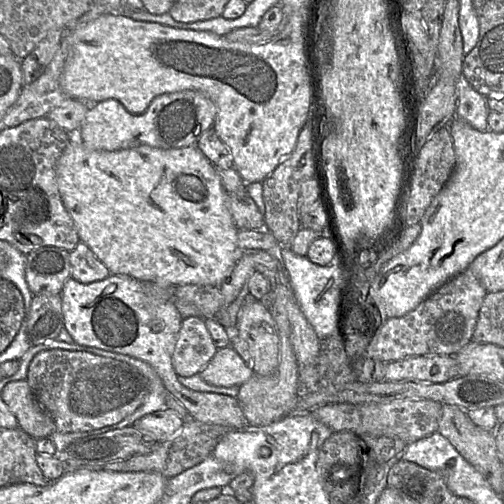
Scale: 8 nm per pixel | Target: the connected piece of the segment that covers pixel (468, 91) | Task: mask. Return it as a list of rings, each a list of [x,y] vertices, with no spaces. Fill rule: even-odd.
[[[463,77],[457,81],[458,99],[455,116],[464,120],[477,131],[488,130],[487,97],[477,92]]]

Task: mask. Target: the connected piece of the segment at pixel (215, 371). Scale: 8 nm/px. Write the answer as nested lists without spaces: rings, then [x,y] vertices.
[[[230,346],[218,349],[199,373],[204,381],[218,387],[241,386],[253,375],[249,366]]]

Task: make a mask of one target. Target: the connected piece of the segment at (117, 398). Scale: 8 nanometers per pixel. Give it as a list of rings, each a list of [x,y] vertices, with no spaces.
[[[50,349],[32,359],[26,380],[37,401],[53,419],[55,431],[72,433],[110,426],[144,402],[149,389],[156,385],[158,374],[140,359],[118,353],[115,358],[123,361],[85,351]]]

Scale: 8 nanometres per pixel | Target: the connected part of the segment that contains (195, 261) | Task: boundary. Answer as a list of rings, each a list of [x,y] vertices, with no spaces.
[[[78,131],[69,133],[69,144],[63,151],[56,167],[58,189],[63,204],[74,221],[80,241],[84,242],[92,250],[95,256],[109,269],[110,274],[127,275],[138,281],[159,286],[200,285],[218,287],[232,273],[244,252],[237,245],[238,228],[230,213],[228,194],[222,187],[216,167],[196,146],[160,149],[140,145],[118,151],[92,150],[83,144]]]

